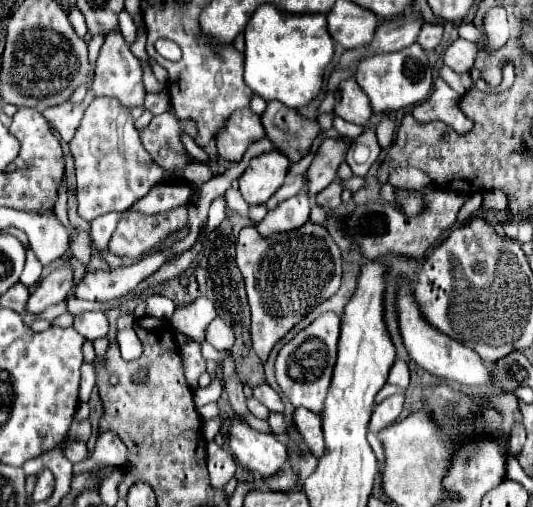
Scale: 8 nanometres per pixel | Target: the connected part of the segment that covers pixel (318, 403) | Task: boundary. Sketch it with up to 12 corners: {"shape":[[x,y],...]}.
{"shape":[[329,311],[279,351],[277,383],[323,411],[341,317]]}

